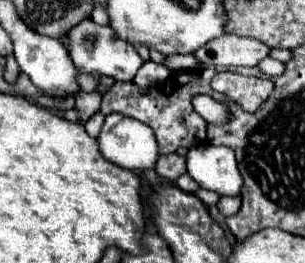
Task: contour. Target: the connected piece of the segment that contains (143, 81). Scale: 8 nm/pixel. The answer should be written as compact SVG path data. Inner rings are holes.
M145 62L133 82L135 82L139 88L151 88L151 86L155 86L155 84L165 82L170 75L171 71L164 65L155 64L155 62Z

